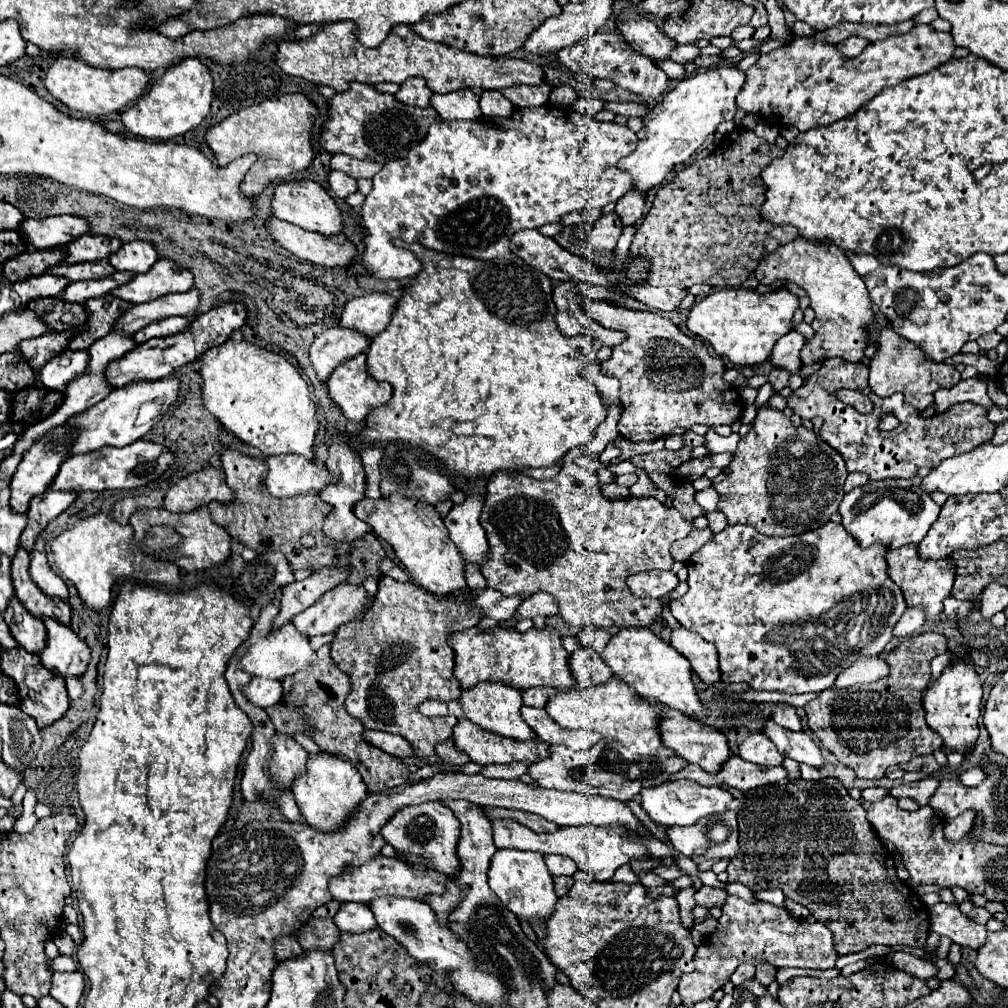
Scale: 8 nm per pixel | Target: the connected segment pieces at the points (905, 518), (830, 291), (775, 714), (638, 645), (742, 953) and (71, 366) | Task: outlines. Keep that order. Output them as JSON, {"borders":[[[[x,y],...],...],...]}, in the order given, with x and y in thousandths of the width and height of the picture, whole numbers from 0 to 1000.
{"borders":[[[[881,474],[881,476],[861,476],[857,482],[841,488],[831,508],[835,510],[835,522],[853,538],[853,542],[863,542],[875,538],[879,544],[895,544],[899,540],[913,540],[923,522],[933,510],[933,502],[923,494],[923,490],[907,482],[905,476]]],[[[792,234],[772,248],[756,254],[748,268],[748,274],[754,282],[760,284],[768,282],[770,278],[782,278],[802,290],[804,304],[810,310],[810,315],[806,319],[810,331],[794,349],[796,361],[808,361],[812,355],[821,353],[831,353],[841,359],[853,359],[857,355],[857,345],[861,343],[859,321],[865,319],[863,294],[855,276],[841,260],[837,248],[829,246],[827,242]]],[[[770,698],[768,704],[766,704],[766,710],[764,710],[772,720],[776,722],[782,722],[782,724],[788,724],[788,726],[794,726],[796,724],[796,718],[794,718],[794,710],[790,708],[790,702],[784,700],[784,698]]],[[[617,623],[601,639],[597,655],[607,663],[611,671],[615,671],[623,681],[627,681],[639,692],[655,694],[663,702],[675,704],[679,708],[696,704],[696,696],[690,688],[687,677],[687,663],[683,655],[675,651],[655,631],[651,631],[645,623]]],[[[722,889],[720,897],[716,899],[716,911],[712,913],[710,925],[698,931],[698,935],[690,942],[688,948],[690,962],[675,970],[673,984],[677,988],[677,994],[687,996],[687,994],[706,990],[706,986],[724,972],[732,956],[736,954],[754,956],[760,952],[770,960],[776,958],[827,960],[829,942],[825,935],[825,925],[813,915],[788,911],[784,905],[780,905],[770,897]]],[[[65,347],[60,353],[52,355],[44,365],[40,365],[36,377],[48,387],[62,389],[63,381],[67,381],[67,377],[71,377],[75,369],[83,369],[83,357],[87,357],[85,347],[79,347],[79,349]]]]}

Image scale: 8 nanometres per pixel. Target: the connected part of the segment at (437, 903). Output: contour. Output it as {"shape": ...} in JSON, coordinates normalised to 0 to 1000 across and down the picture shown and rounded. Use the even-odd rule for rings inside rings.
{"shape":[[[446,871],[444,873],[444,883],[442,883],[442,887],[438,887],[438,889],[427,889],[423,895],[429,899],[429,903],[433,903],[433,909],[438,913],[438,915],[442,915],[442,911],[444,911],[444,905],[456,895],[456,881],[452,881],[452,877],[450,877],[450,873]]]}

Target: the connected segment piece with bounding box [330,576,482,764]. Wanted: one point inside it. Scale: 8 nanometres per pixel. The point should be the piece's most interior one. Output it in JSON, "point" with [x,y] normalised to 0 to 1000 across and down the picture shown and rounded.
{"point":[394,651]}

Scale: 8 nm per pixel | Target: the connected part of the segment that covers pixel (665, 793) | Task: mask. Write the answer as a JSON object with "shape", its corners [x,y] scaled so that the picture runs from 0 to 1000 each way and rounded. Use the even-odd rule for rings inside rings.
{"shape":[[[667,774],[649,782],[639,782],[635,784],[635,798],[637,802],[643,806],[643,810],[651,815],[657,817],[661,821],[665,819],[685,819],[688,815],[692,815],[696,810],[704,810],[704,808],[714,808],[722,802],[722,798],[726,796],[726,788],[714,780],[708,782],[700,782],[694,780],[687,774]]]}

